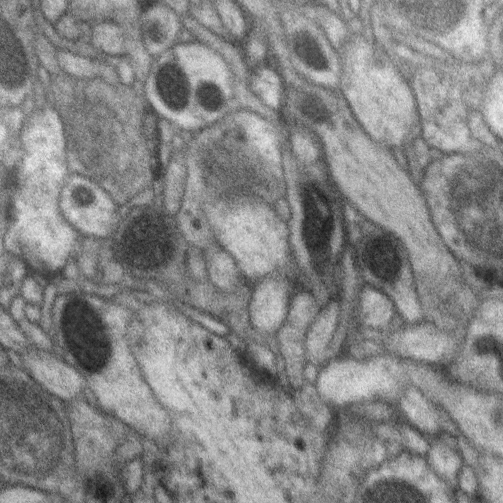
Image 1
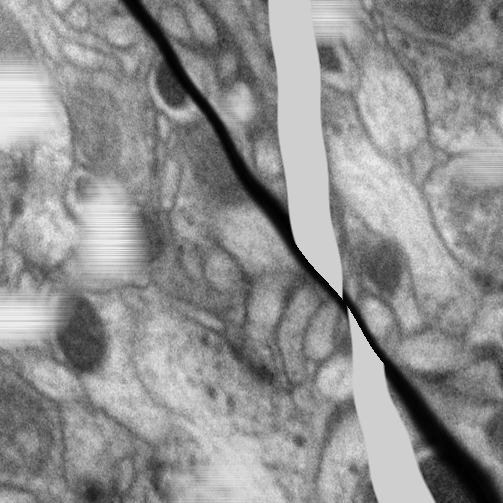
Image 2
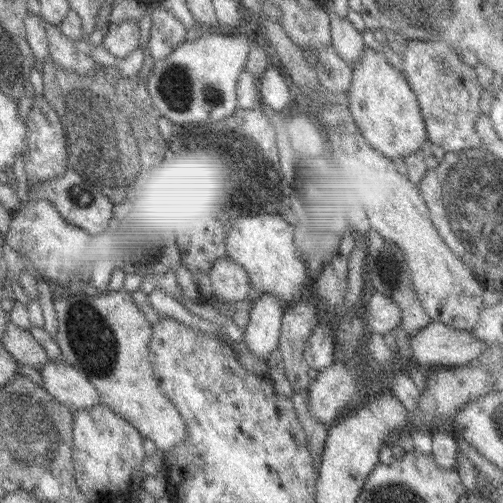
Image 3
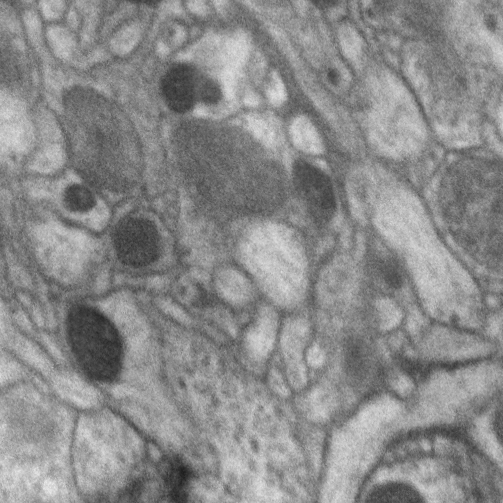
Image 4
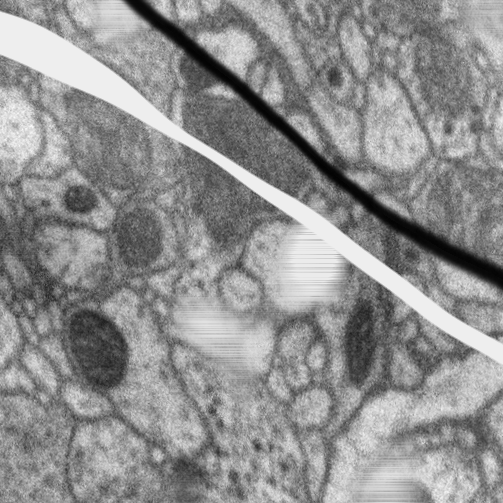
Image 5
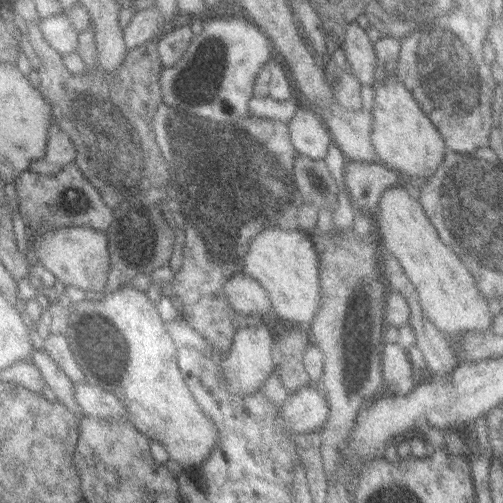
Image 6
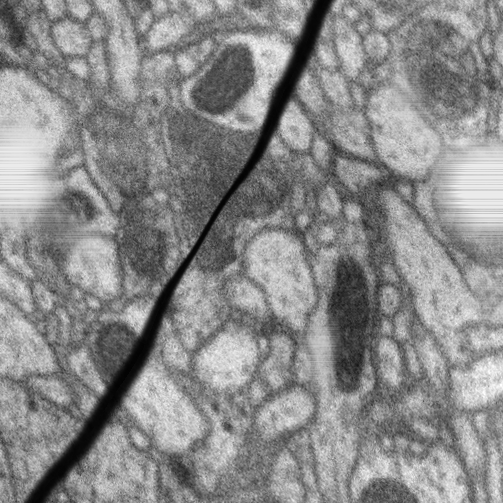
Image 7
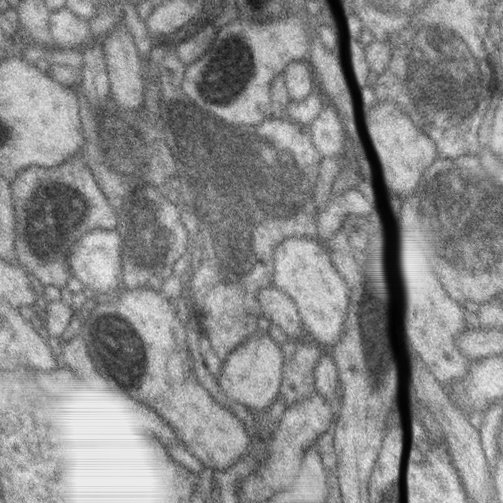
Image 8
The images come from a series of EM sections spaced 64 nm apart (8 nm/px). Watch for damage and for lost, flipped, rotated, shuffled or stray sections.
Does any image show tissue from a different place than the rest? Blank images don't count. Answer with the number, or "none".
none

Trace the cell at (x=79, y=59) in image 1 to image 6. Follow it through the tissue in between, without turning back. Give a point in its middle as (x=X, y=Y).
(x=59, y=32)

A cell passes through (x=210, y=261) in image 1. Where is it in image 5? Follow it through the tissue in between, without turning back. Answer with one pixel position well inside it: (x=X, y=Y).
(x=241, y=295)

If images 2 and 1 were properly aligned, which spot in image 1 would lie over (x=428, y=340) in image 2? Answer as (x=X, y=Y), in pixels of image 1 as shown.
(x=431, y=333)

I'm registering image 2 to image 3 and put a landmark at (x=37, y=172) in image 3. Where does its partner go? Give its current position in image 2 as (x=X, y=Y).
(x=46, y=164)

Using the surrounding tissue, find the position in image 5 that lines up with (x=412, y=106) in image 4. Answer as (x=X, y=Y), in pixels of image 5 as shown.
(x=407, y=110)

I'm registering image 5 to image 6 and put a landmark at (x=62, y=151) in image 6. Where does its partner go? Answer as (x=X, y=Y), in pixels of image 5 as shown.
(x=63, y=153)

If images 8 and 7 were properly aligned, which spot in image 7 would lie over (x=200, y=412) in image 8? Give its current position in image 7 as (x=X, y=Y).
(x=166, y=400)

